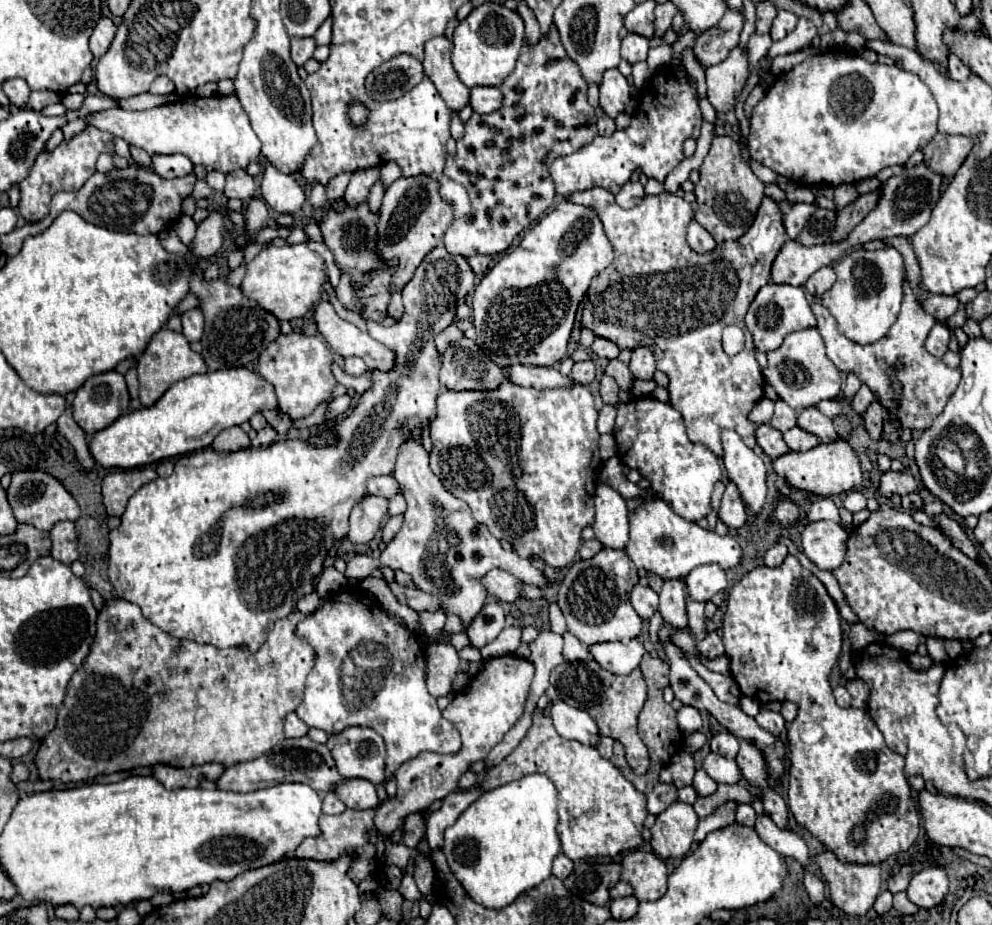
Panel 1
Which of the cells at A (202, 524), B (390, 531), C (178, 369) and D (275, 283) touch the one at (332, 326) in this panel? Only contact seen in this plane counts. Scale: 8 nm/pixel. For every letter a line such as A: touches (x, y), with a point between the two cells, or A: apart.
A: touches (388, 348)
B: apart
C: apart
D: touches (315, 305)

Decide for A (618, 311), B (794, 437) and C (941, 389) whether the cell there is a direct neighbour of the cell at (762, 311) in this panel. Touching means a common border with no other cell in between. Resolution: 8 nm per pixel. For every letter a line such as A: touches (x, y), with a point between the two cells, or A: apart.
A: touches (747, 312)
B: apart
C: touches (813, 313)

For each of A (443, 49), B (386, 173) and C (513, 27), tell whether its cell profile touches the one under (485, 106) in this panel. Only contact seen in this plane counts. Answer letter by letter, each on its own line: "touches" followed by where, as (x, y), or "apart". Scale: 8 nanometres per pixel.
A: touches (469, 96)
B: apart
C: touches (485, 86)

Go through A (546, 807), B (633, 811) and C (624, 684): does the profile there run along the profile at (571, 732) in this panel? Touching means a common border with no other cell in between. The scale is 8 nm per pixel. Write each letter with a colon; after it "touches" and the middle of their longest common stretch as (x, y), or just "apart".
A: apart
B: touches (563, 736)
C: touches (583, 711)

